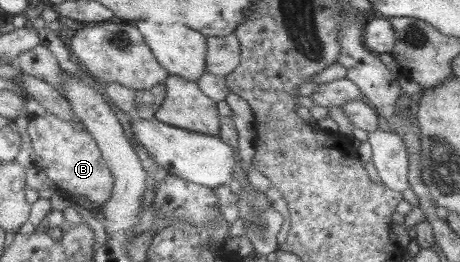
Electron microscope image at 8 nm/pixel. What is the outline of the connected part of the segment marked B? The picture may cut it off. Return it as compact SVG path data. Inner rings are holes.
M46 111L42 116L29 118L27 131L34 149L35 166L44 170L59 190L67 192L70 198L84 196L95 206L105 206L111 197L113 176L99 146L82 123L60 120Z

